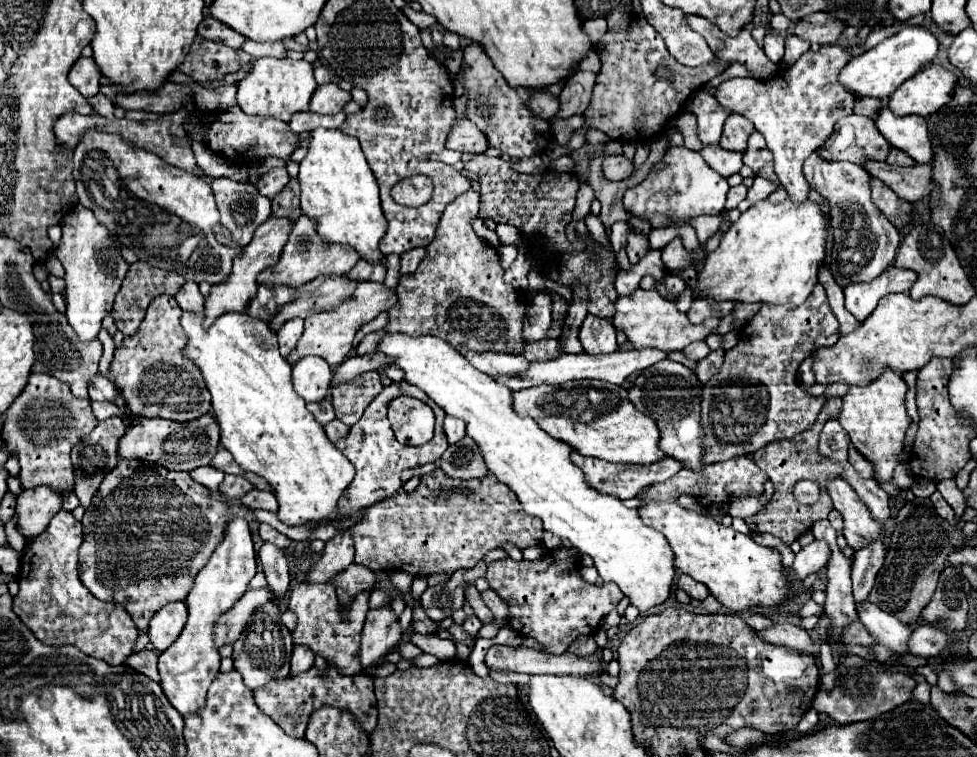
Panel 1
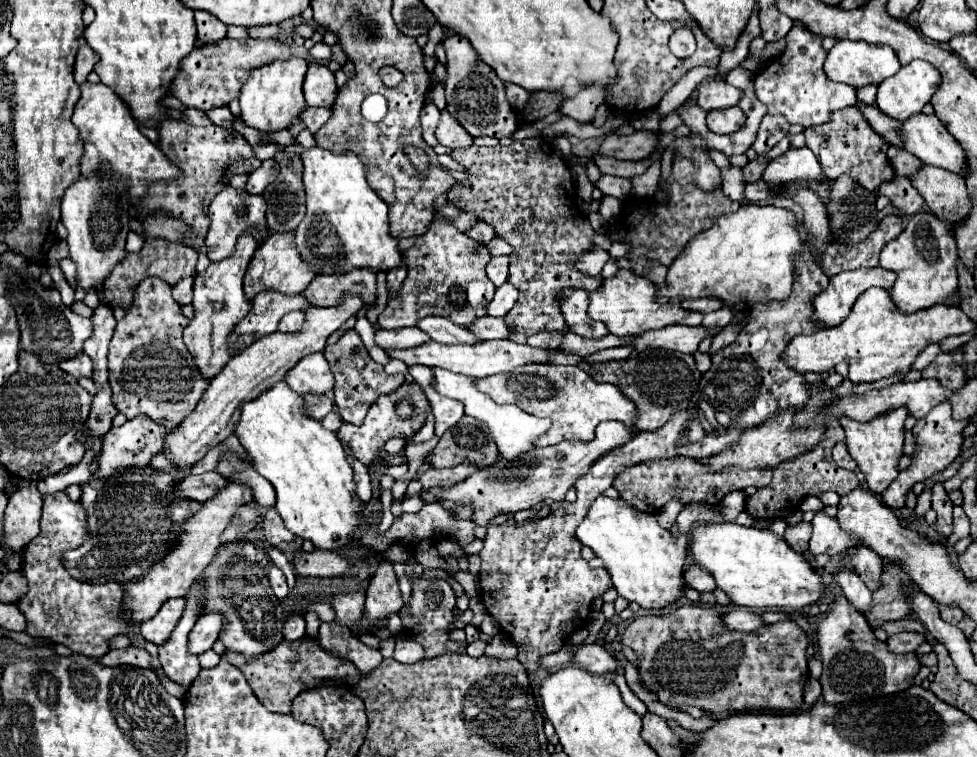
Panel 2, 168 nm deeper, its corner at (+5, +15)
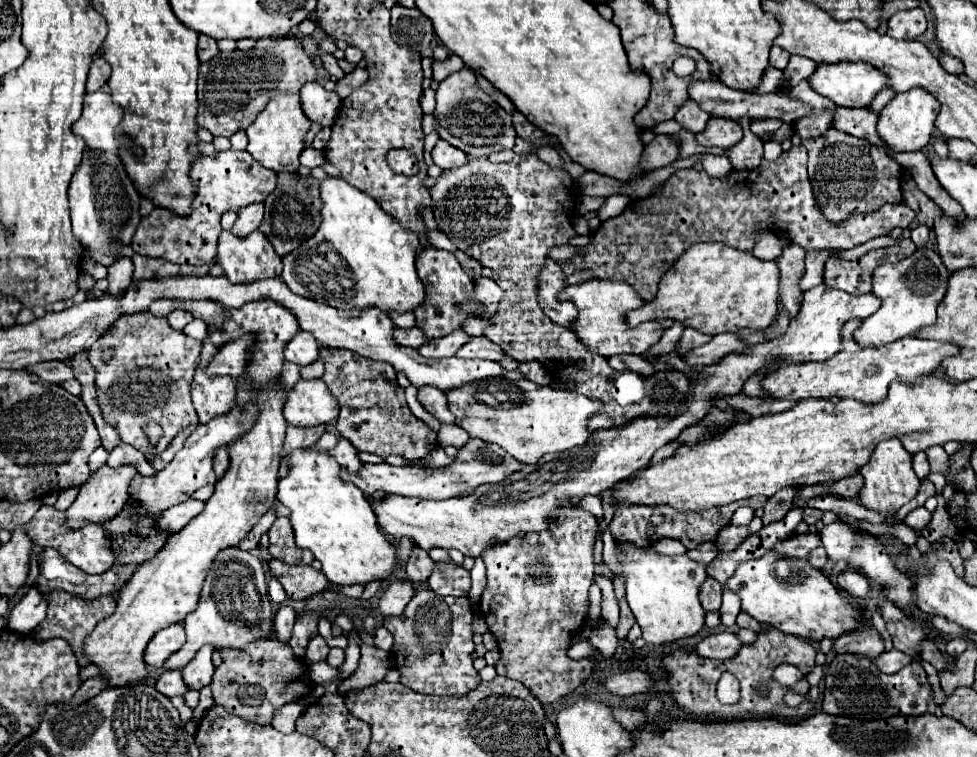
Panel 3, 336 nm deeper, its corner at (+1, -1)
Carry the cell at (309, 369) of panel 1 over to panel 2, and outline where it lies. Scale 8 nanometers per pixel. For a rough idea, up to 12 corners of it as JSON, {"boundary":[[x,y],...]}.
{"boundary":[[322,352],[304,356],[286,384],[304,394],[326,394],[334,374]]}

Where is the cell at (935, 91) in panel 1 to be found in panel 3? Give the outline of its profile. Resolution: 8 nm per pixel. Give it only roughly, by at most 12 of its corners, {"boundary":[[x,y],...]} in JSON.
{"boundary":[[922,88],[898,94],[876,130],[896,152],[924,150],[940,104]]}

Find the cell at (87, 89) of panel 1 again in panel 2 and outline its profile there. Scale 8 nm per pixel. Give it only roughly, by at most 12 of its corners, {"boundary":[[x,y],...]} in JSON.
{"boundary":[[88,44],[78,48],[74,80],[78,86],[94,70],[98,54]]}

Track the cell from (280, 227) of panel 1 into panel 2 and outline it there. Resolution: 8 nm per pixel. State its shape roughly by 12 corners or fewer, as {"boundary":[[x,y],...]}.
{"boundary":[[258,248],[232,256],[194,278],[184,342],[204,378],[228,360],[228,336],[250,312],[242,280]]}

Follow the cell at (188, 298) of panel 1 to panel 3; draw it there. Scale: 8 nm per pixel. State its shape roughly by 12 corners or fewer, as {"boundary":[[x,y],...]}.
{"boundary":[[184,310],[168,314],[168,324],[182,330],[194,318]]}

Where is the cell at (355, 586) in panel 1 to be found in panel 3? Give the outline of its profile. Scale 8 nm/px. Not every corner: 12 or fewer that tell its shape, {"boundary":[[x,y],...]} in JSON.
{"boundary":[[270,560],[268,568],[292,600],[330,584],[312,566]]}

